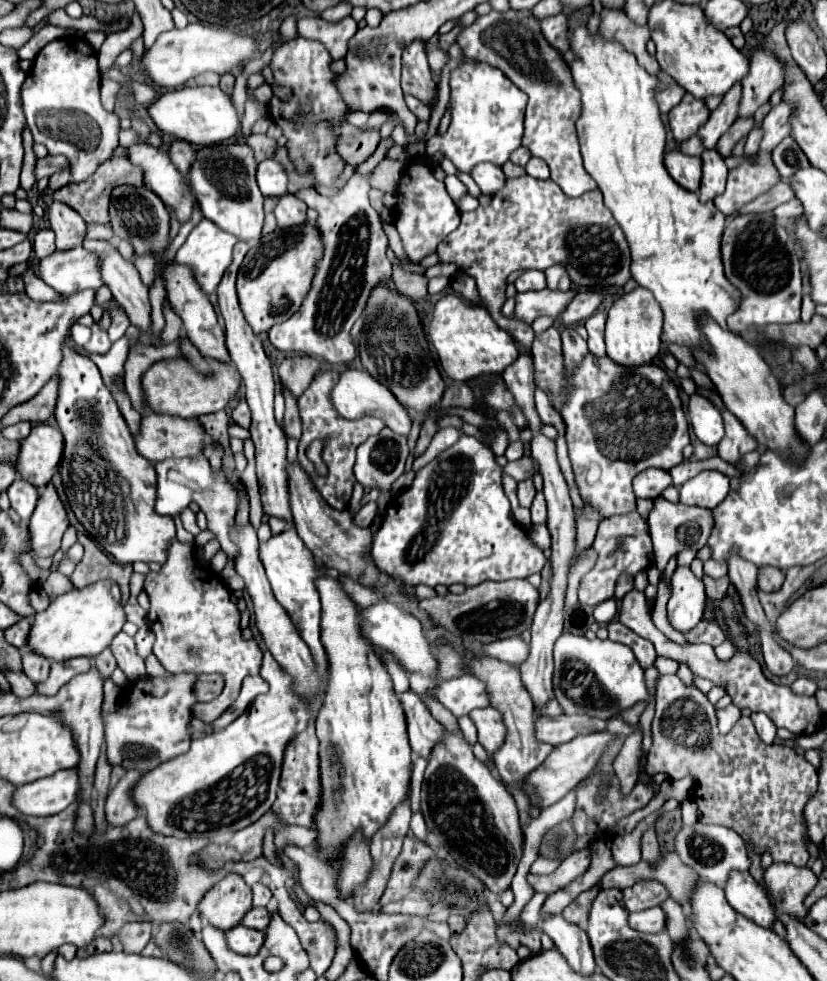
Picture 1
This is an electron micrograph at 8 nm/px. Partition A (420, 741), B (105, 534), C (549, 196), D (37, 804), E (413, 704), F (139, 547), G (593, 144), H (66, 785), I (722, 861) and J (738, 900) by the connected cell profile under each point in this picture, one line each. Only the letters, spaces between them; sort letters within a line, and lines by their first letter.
A E
B F
C
D H
G
I
J

